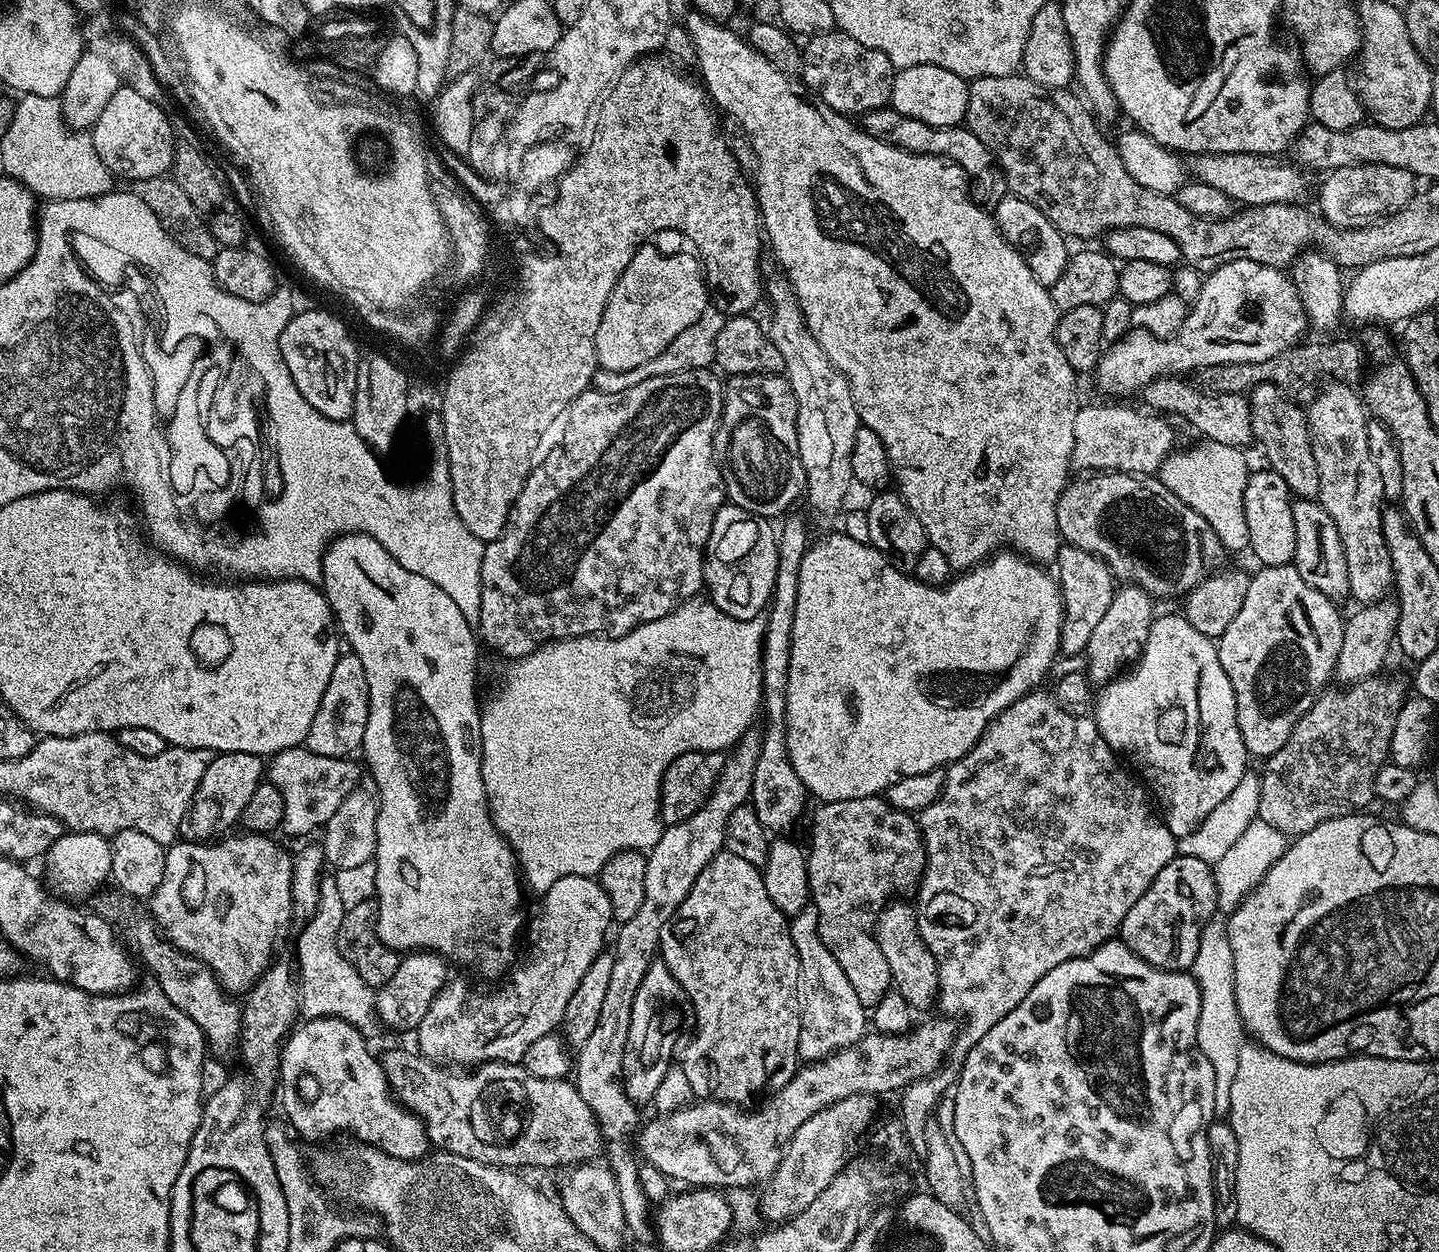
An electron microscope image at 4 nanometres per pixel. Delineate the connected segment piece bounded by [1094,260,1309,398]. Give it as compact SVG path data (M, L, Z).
M1234 260L1213 268L1216 269L1209 276L1203 277L1196 303L1189 307L1188 317L1182 322L1176 335L1159 340L1149 332L1132 330L1123 339L1109 343L1101 351L1100 360L1094 369L1094 377L1096 376L1097 386L1112 395L1109 397L1124 398L1127 392L1137 393L1151 380L1169 374L1188 374L1184 372L1190 371L1191 368L1203 370L1215 364L1262 362L1301 343L1300 335L1303 334L1304 328L1309 327L1308 318L1304 315L1304 307L1296 288L1281 269L1271 268L1253 260Z

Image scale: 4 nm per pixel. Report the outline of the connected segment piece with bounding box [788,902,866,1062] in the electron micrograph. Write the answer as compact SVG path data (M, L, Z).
M810 903L803 908L797 916L791 917L788 929L790 938L794 942L794 950L798 954L798 982L796 983L796 994L800 997L800 1029L798 1030L797 1057L801 1061L811 1062L826 1059L846 1047L850 1047L861 1040L866 1033L866 1010L862 1002L858 1002L858 994L850 981L846 979L846 973L842 966L838 966L838 958L826 950L826 946L820 937L818 930L818 910Z

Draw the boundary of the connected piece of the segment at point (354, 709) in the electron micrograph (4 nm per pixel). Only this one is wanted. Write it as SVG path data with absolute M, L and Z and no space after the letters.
M342 654L334 662L334 670L330 674L330 682L326 682L326 694L322 694L318 714L314 714L314 722L310 722L306 747L314 754L351 757L352 751L355 748L357 751L363 745L367 721L366 670L362 667L362 662L358 662L356 656Z

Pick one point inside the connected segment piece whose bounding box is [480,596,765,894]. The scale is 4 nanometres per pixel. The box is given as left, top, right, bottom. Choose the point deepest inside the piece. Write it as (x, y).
(564, 781)

